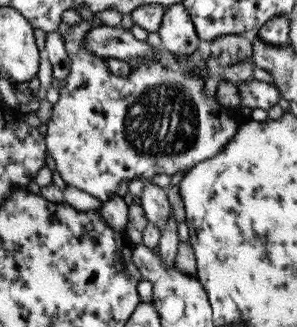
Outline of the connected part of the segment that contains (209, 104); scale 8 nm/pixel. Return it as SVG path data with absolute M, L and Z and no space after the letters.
M82 20L71 28L71 32L63 36L66 52L70 56L70 72L62 96L53 105L45 135L47 152L68 186L84 190L100 202L106 202L116 196L120 182L136 178L146 181L156 174L172 177L175 172L184 172L185 175L200 162L224 150L228 140L236 136L241 117L233 106L221 105L215 96L206 96L205 80L190 73L190 70L196 72L198 68L204 70L204 52L196 49L191 55L182 55L159 47L158 60L140 63L139 67L132 68L132 74L128 76L116 76L108 70L105 59L94 56L84 48L84 37L93 28L92 24Z

